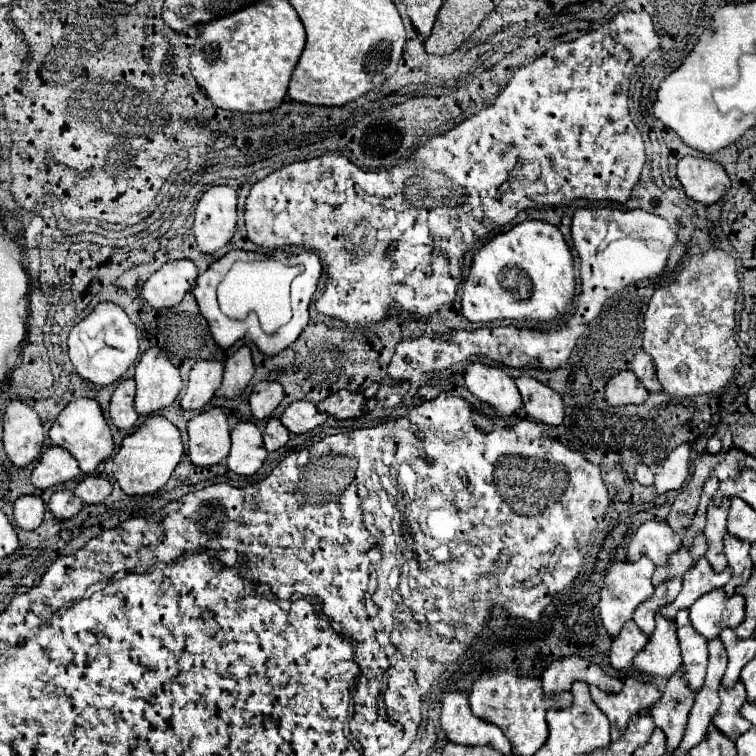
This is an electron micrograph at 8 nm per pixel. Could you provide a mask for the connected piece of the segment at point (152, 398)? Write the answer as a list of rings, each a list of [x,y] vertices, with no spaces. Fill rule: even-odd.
[[[156,347],[148,349],[136,365],[136,401],[138,415],[150,415],[168,407],[182,389],[178,369]]]

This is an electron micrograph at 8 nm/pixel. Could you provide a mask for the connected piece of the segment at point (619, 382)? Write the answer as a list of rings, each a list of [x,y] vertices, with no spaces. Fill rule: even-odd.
[[[622,371],[614,375],[612,381],[608,381],[606,385],[606,401],[612,407],[640,405],[646,401],[646,397],[648,397],[648,391],[632,371]]]

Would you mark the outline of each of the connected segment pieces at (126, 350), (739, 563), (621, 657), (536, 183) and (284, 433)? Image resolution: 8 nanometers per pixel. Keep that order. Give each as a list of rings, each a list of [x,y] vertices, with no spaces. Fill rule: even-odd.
[[[98,303],[84,321],[72,327],[68,335],[68,351],[70,361],[82,379],[94,385],[110,385],[138,359],[138,331],[122,307],[114,303]],[[106,335],[112,335],[112,345],[108,345]]]
[[[730,535],[724,537],[724,555],[726,555],[728,565],[732,569],[732,579],[728,581],[728,585],[724,585],[724,593],[728,597],[732,597],[734,589],[738,585],[742,585],[744,581],[748,581],[748,577],[752,573],[752,561],[750,561],[748,551],[750,551],[748,541],[740,541]]]
[[[628,621],[620,635],[612,641],[610,647],[610,665],[618,671],[626,671],[632,665],[632,659],[646,647],[648,635],[644,635],[634,621]]]
[[[622,11],[622,13],[614,15],[600,29],[586,33],[586,35],[570,41],[570,43],[560,43],[560,45],[552,47],[550,51],[546,51],[542,57],[538,57],[534,61],[534,67],[520,67],[514,73],[514,77],[510,79],[504,93],[496,99],[496,103],[492,107],[486,107],[480,113],[468,117],[458,127],[450,129],[448,133],[428,139],[402,165],[396,165],[396,167],[390,167],[388,171],[378,171],[378,173],[362,171],[360,167],[350,163],[346,157],[334,155],[334,153],[326,153],[326,155],[322,155],[318,159],[310,159],[310,161],[290,163],[290,165],[270,173],[268,177],[264,177],[262,181],[252,185],[250,195],[246,197],[246,207],[244,207],[244,221],[246,221],[248,239],[252,243],[256,243],[258,247],[268,249],[268,251],[276,251],[278,247],[280,249],[282,247],[304,247],[306,251],[316,253],[322,259],[322,263],[326,265],[326,273],[328,273],[324,295],[316,301],[318,313],[322,313],[326,317],[340,319],[348,325],[382,323],[384,319],[388,319],[392,315],[410,315],[412,319],[430,317],[430,315],[438,313],[444,305],[454,303],[456,291],[462,283],[462,265],[464,265],[466,253],[470,249],[474,249],[478,239],[492,237],[494,231],[508,225],[520,211],[546,207],[546,205],[552,205],[554,201],[556,203],[562,201],[566,205],[576,201],[576,199],[584,199],[584,201],[590,201],[590,203],[598,203],[598,201],[626,203],[628,201],[632,187],[638,183],[640,171],[642,171],[642,165],[644,165],[644,141],[642,141],[640,131],[636,129],[636,125],[632,123],[630,113],[628,113],[630,75],[658,47],[660,47],[660,37],[654,31],[650,15],[646,11],[640,11],[640,13]]]
[[[268,419],[264,427],[264,447],[266,451],[276,451],[288,443],[288,429],[280,423],[280,419]]]

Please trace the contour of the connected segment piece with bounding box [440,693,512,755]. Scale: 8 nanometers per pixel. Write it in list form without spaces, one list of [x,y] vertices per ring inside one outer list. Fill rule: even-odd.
[[[446,693],[442,697],[440,725],[452,743],[470,747],[490,745],[502,755],[508,755],[512,751],[512,745],[508,745],[508,739],[504,733],[500,733],[500,729],[496,729],[496,725],[480,721],[472,715],[468,697],[464,693]]]

